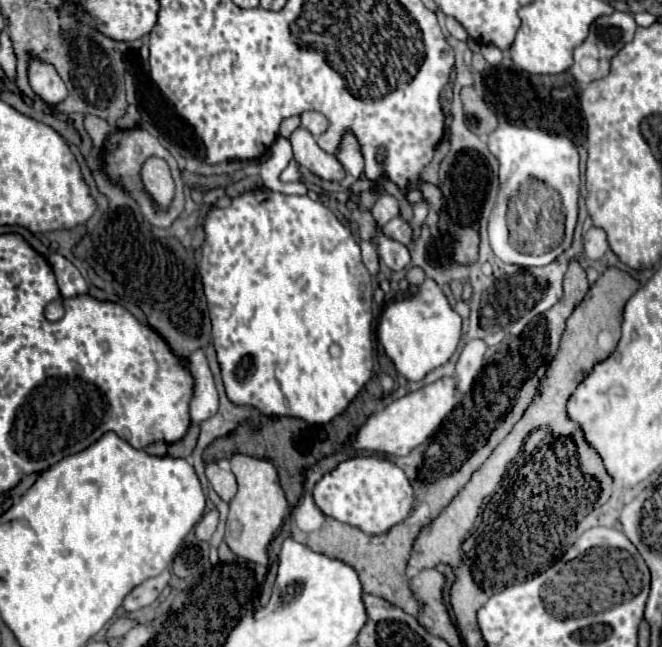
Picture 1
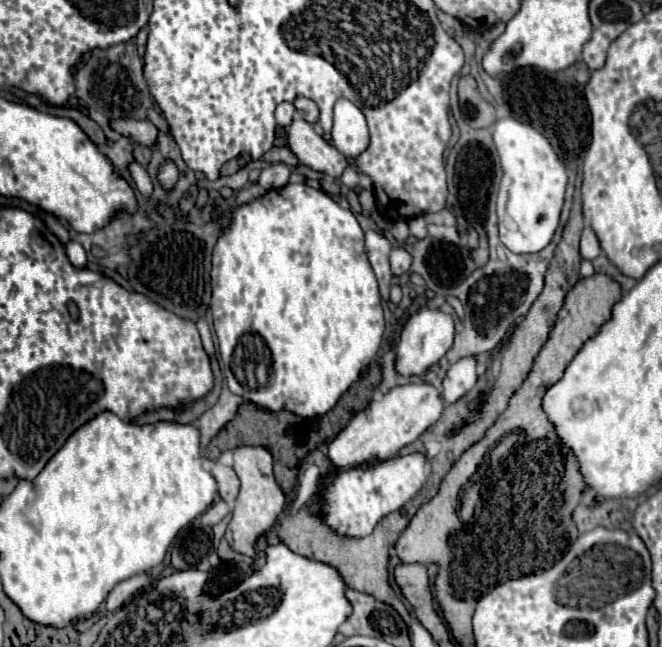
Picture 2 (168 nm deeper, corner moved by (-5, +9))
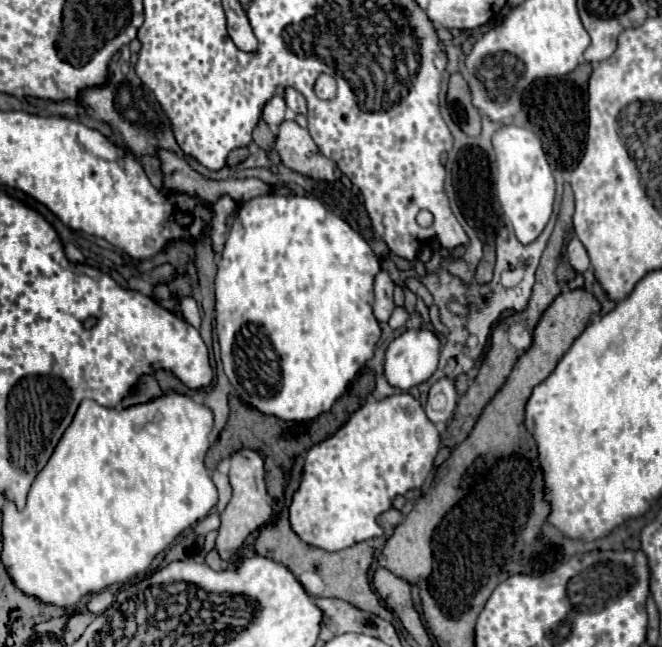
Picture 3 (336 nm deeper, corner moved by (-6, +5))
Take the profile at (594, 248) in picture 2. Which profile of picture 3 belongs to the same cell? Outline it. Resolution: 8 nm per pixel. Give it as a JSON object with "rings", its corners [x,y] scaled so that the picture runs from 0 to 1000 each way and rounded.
{"rings":[[[864,366],[864,372],[858,376],[858,400],[861,400],[861,410],[873,419],[873,422],[882,422],[888,413],[891,413],[891,397],[888,397],[888,388],[885,382],[879,379],[879,372],[873,366]]]}

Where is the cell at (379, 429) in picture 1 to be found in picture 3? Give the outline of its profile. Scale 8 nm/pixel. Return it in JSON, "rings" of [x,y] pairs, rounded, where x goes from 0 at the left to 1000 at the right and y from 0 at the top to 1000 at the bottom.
{"rings":[[[557,611],[551,621],[538,638],[532,638],[520,660],[514,660],[502,675],[474,688],[465,697],[459,737],[438,781],[441,818],[453,827],[456,836],[492,852],[517,852],[544,836],[574,830],[577,818],[571,815],[568,799],[592,787],[592,777],[601,765],[613,765],[625,753],[637,753],[637,747],[653,728],[656,706],[665,694],[659,657],[644,645],[637,623],[625,611],[589,611],[574,623]]]}

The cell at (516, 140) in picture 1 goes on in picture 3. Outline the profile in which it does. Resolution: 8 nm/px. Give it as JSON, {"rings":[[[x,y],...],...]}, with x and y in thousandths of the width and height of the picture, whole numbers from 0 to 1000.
{"rings":[[[779,193],[755,196],[743,212],[743,224],[752,246],[752,311],[773,342],[782,372],[789,379],[801,379],[822,357],[837,323],[840,280],[831,264],[825,236],[816,215],[804,202]]]}

